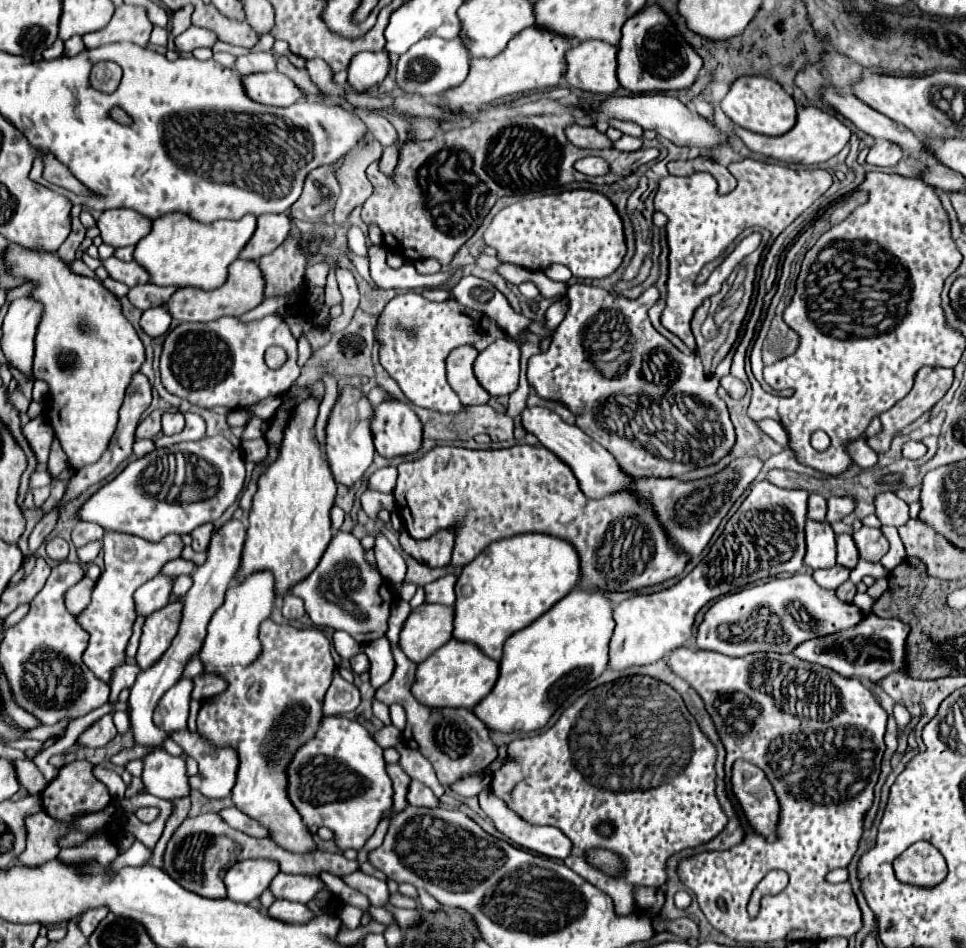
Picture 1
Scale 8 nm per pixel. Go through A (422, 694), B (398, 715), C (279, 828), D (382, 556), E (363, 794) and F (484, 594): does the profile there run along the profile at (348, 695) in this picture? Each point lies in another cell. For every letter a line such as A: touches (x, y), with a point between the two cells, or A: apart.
A: apart
B: apart
C: touches (326, 692)
D: apart
E: touches (333, 715)
F: apart

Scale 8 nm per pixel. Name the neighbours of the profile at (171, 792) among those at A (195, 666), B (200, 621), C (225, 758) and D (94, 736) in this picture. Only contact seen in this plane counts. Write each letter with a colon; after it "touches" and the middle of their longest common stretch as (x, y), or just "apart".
A: apart
B: touches (154, 750)
C: touches (189, 783)
D: apart

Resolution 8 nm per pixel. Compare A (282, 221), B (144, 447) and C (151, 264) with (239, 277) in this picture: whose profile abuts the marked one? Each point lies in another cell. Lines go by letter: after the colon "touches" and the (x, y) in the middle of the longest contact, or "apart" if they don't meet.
A: touches (248, 259)
B: apart
C: touches (211, 289)

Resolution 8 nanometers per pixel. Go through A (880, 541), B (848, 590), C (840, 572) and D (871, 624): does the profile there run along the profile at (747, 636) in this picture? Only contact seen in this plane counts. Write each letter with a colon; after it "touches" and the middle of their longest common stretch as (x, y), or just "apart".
A: apart
B: touches (841, 599)
C: touches (821, 585)
D: touches (828, 635)

